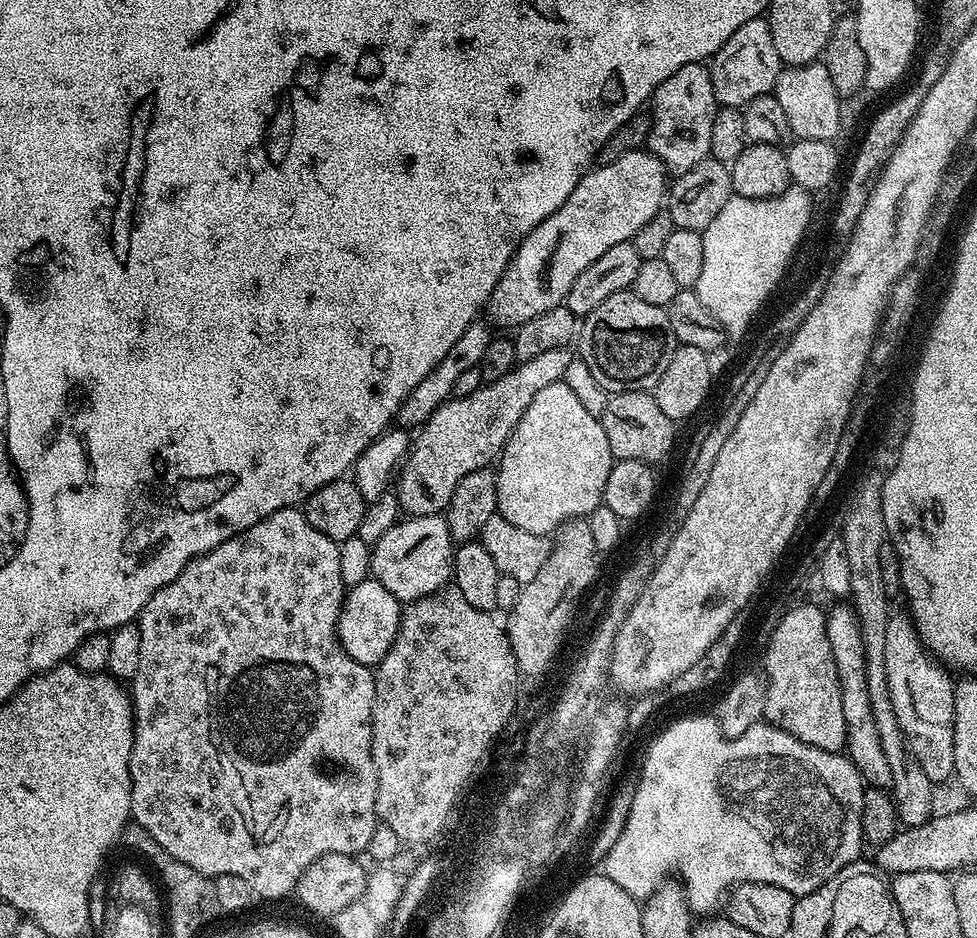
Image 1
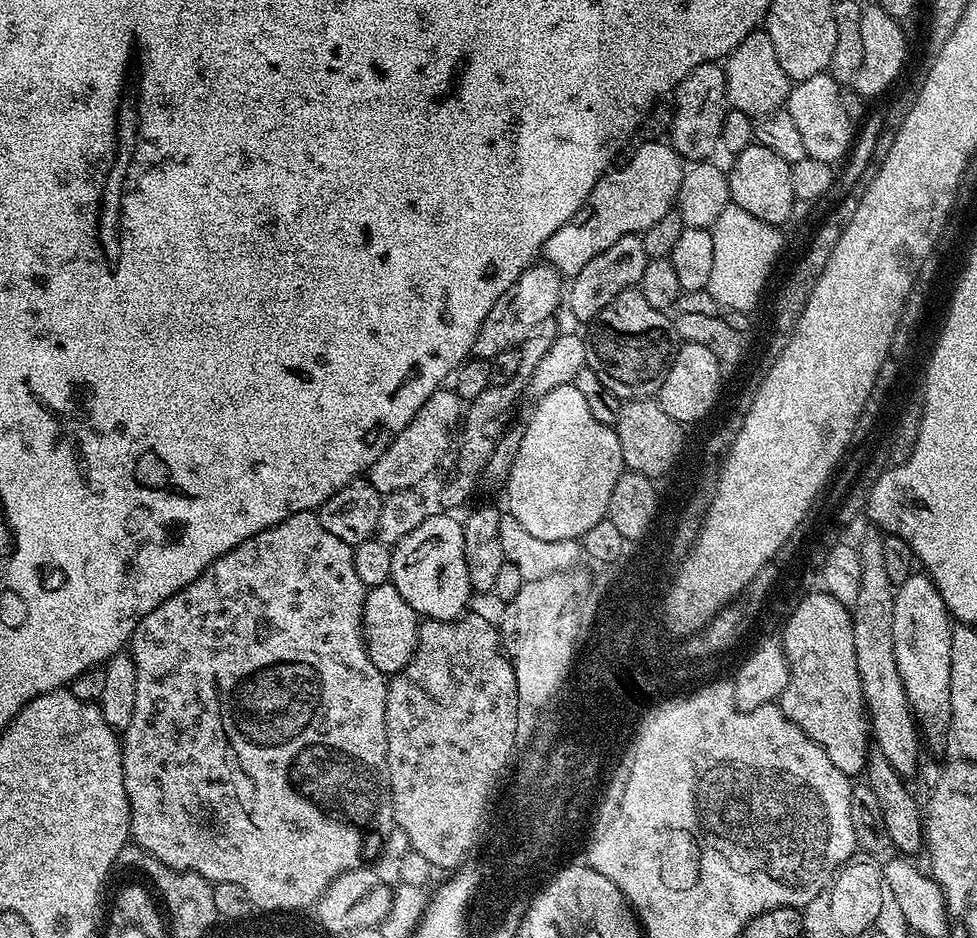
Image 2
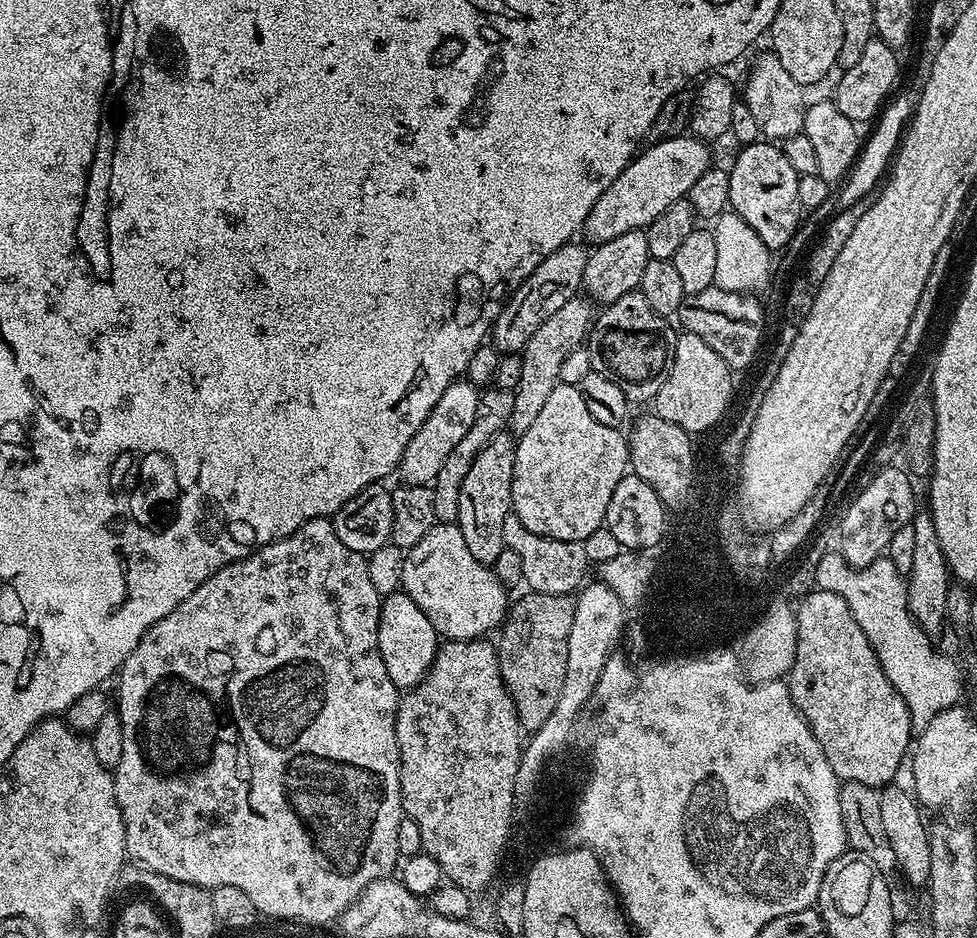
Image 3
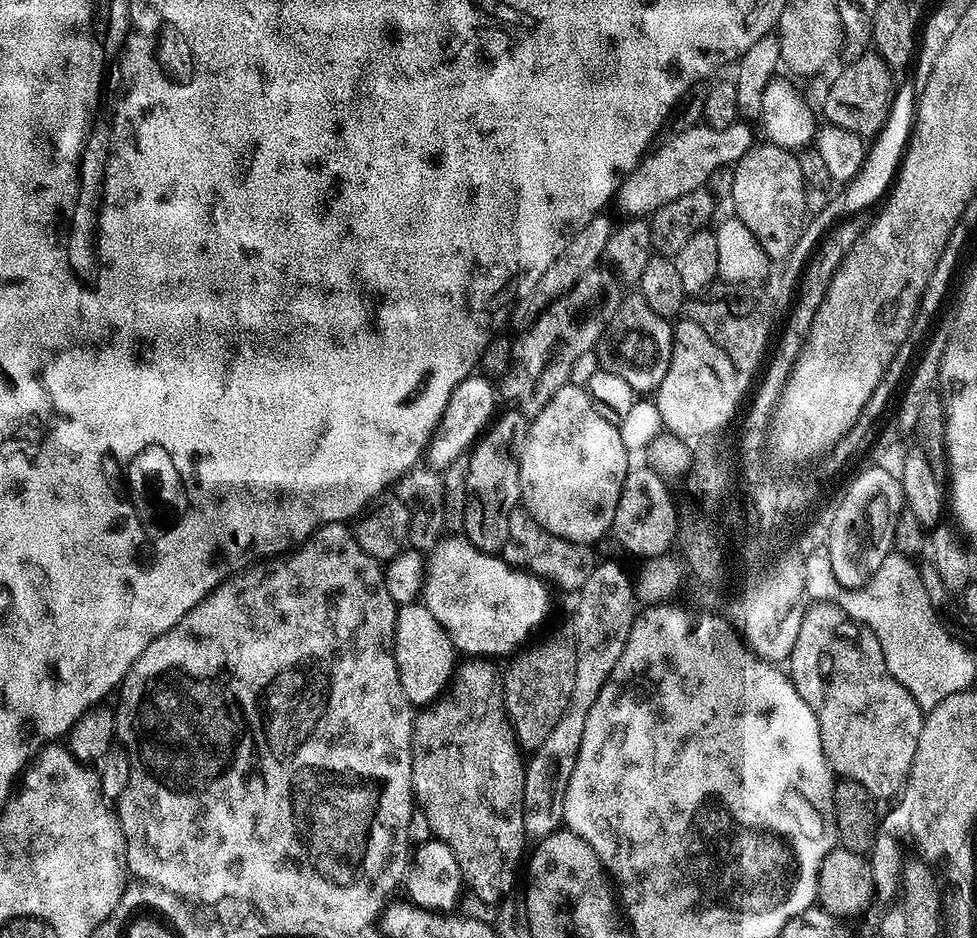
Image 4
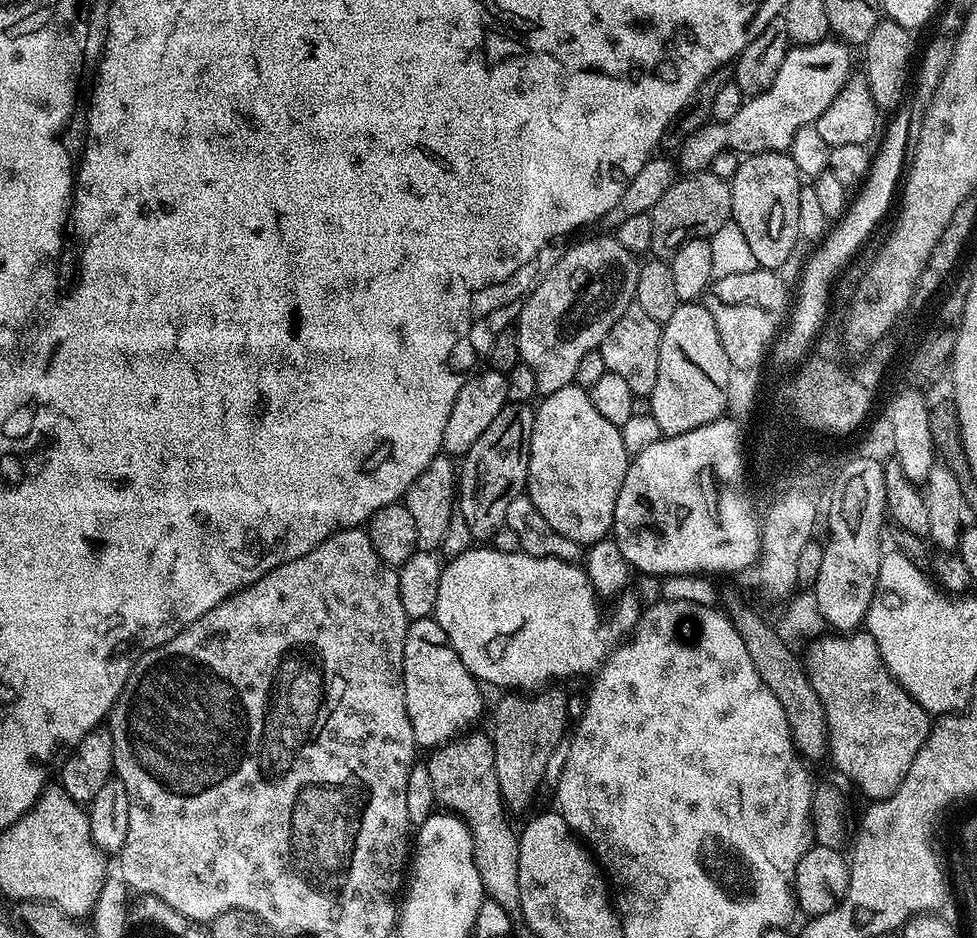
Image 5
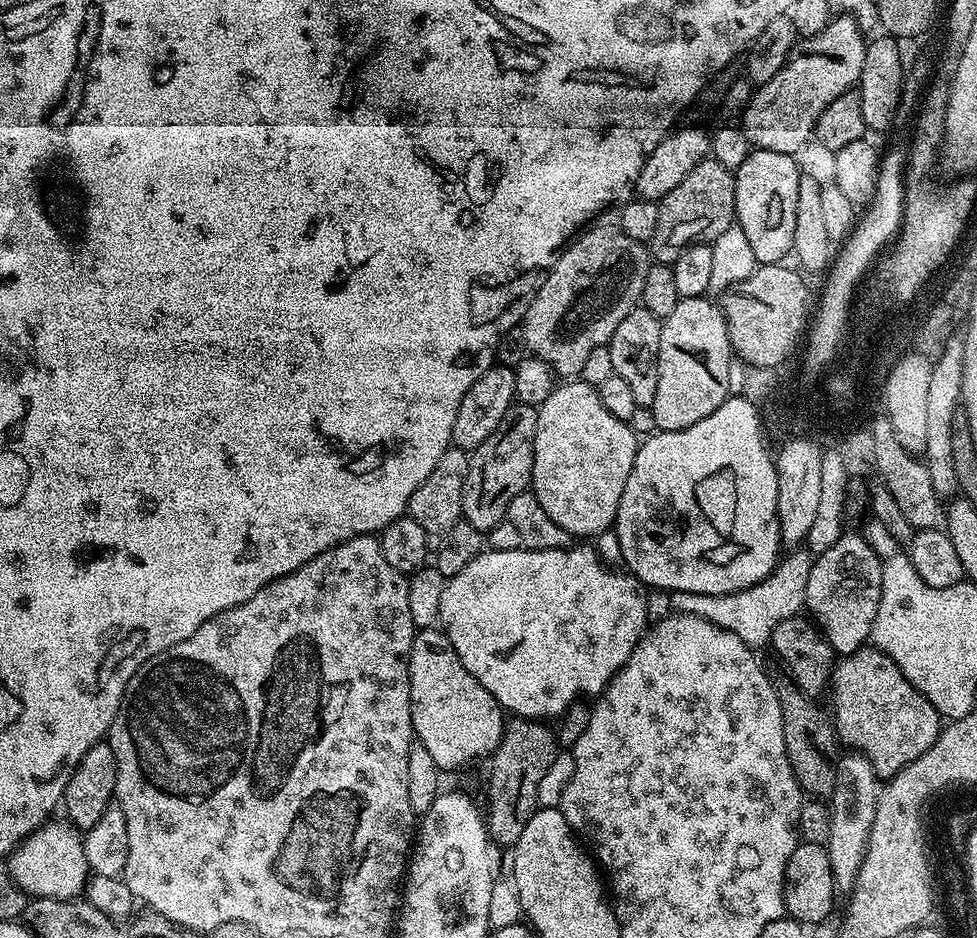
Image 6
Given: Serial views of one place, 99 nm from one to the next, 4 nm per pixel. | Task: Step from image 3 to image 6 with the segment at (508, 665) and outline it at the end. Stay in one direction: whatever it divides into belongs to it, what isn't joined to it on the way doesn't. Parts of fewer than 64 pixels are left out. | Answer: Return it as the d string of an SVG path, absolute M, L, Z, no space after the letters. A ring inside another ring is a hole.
M512 718L505 723L502 742L490 757L492 769L488 772L488 808L486 804L486 823L488 838L493 845L508 844L514 846L518 838L522 838L522 830L526 822L536 813L540 796L540 783L548 776L552 763L556 760L556 736L551 732L549 725L535 720Z

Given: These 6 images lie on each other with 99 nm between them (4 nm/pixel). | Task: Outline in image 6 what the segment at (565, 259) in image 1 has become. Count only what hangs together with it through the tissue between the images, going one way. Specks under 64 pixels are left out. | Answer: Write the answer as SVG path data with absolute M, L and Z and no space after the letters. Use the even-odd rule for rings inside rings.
M841 15L829 20L818 34L801 39L782 70L753 91L752 100L742 113L742 127L749 145L787 156L799 153L813 139L822 110L834 98L859 85L865 47L865 33L851 18Z

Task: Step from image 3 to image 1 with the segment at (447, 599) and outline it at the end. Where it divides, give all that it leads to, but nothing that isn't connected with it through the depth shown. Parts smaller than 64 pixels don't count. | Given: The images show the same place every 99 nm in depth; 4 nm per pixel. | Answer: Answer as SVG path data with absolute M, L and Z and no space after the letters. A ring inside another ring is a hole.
M443 515L418 516L401 519L400 523L390 526L376 544L371 545L371 579L382 582L390 594L401 602L411 602L439 592L452 580L452 561L454 559L454 541L448 529L447 519Z

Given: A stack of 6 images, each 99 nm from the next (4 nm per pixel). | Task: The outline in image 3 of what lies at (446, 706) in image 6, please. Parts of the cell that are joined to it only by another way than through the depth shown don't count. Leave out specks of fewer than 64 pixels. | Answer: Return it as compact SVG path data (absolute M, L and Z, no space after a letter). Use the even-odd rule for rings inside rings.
M404 591L389 594L380 602L380 621L378 622L378 650L382 654L382 662L386 662L386 674L390 674L390 682L398 690L407 690L424 679L436 657L438 633L418 610L418 602L410 598Z

